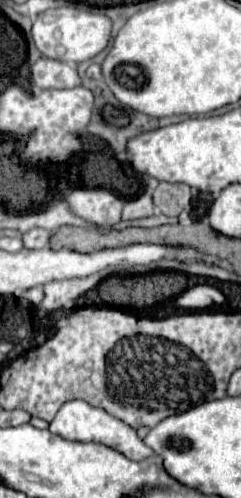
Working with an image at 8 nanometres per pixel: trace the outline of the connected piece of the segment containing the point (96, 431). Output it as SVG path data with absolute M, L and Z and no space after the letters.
M71 400L65 402L61 406L61 410L57 412L57 416L53 418L49 430L53 434L59 434L65 440L75 440L75 442L101 442L121 454L125 454L129 460L145 460L149 456L153 456L153 450L135 434L135 430L131 426L127 426L125 422L113 418L111 414L107 414L103 408L91 406L85 400Z

